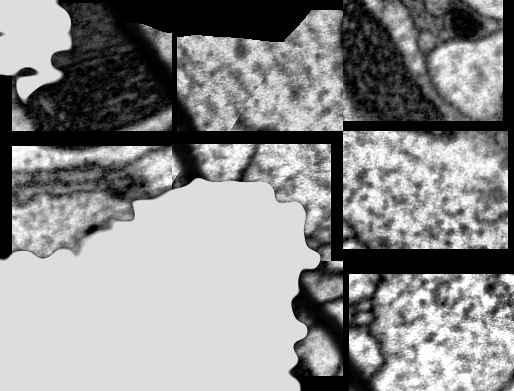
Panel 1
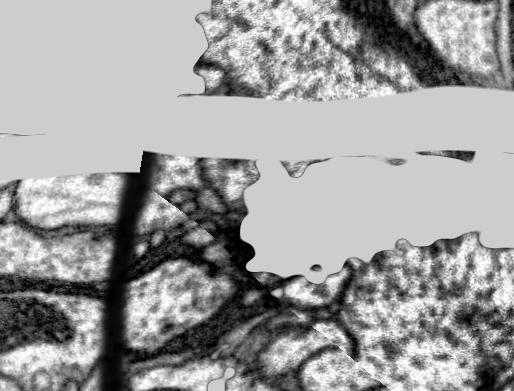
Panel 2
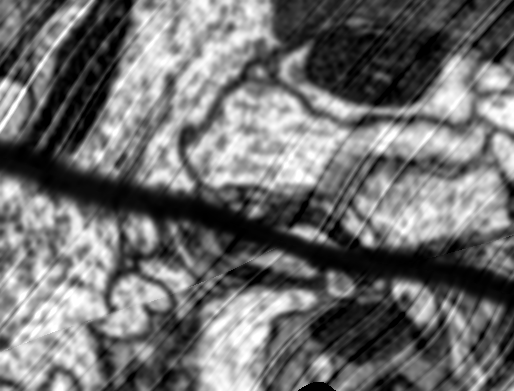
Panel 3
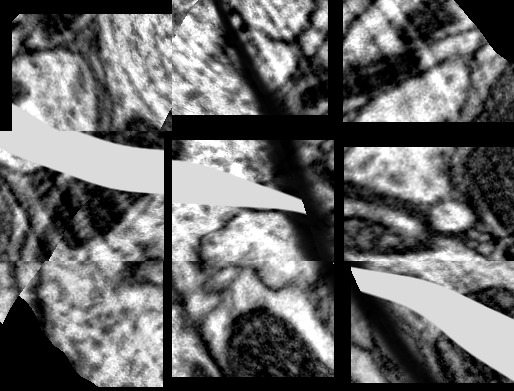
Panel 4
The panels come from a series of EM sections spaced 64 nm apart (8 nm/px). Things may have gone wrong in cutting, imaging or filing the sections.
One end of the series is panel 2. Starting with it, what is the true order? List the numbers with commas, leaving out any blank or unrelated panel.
2, 3, 1, 4

